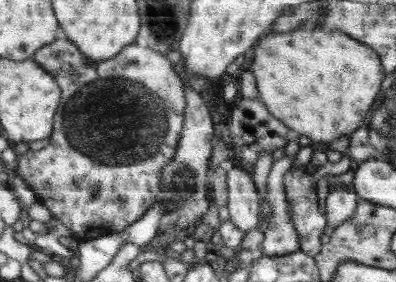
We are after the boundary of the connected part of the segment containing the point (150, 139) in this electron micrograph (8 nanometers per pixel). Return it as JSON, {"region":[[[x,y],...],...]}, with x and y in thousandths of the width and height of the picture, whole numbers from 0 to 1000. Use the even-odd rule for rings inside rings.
{"region":[[[152,121],[141,131],[141,142],[96,177],[93,188],[81,191],[76,206],[104,227],[106,238],[116,238],[116,252],[136,252],[136,266],[146,266],[146,294],[157,294],[157,379],[144,379],[146,422],[134,422],[134,472],[121,486],[124,511],[104,532],[71,532],[63,546],[51,550],[40,621],[71,649],[73,663],[86,677],[93,713],[116,730],[131,770],[154,784],[172,819],[182,819],[182,837],[192,851],[222,855],[263,833],[298,830],[343,787],[346,777],[354,777],[396,716],[399,691],[407,691],[409,599],[434,571],[447,543],[447,518],[457,500],[457,472],[465,450],[470,383],[470,365],[465,365],[465,287],[439,252],[434,223],[419,209],[419,195],[389,177],[389,170],[379,174],[369,160],[359,167],[359,160],[343,160],[343,152],[328,152],[303,191],[288,195],[285,206],[237,220],[207,191],[194,156]]]}

